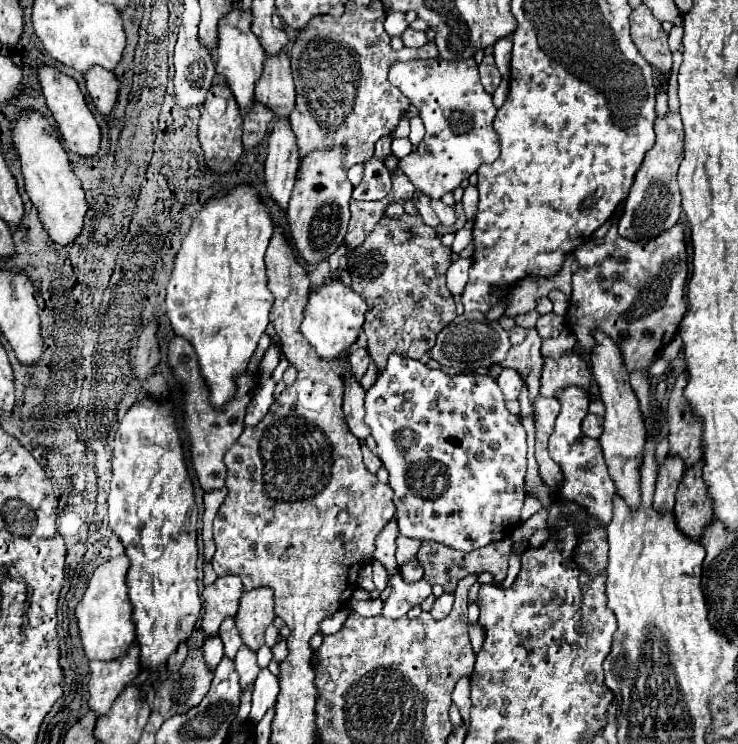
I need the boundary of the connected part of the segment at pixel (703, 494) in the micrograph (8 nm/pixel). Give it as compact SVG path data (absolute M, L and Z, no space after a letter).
M700 459L696 467L686 469L676 493L676 507L674 507L680 531L692 539L698 539L704 527L710 525L712 521L712 497L704 487L702 467L704 459Z

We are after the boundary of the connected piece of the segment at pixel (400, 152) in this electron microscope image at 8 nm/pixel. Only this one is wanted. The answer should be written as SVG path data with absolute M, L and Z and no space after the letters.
M404 137L404 139L394 139L394 141L392 141L392 153L394 153L398 159L402 159L404 155L408 155L410 151L412 151L412 143L410 143L408 137Z

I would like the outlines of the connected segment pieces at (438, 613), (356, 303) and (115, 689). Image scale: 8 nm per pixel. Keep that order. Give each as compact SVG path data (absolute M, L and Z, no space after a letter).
M444 593L442 597L438 597L430 609L434 619L444 619L450 611L452 611L452 603L454 603L454 595L452 593Z
M332 279L330 283L324 283L318 289L310 289L304 313L306 315L302 319L300 333L312 343L312 347L324 361L332 361L358 339L358 331L364 325L366 303L364 299L360 299L360 295L356 295L356 291L346 287L342 281Z
M138 641L132 643L132 647L114 661L90 661L90 709L98 715L104 715L114 699L120 695L124 687L128 687L138 675L142 673L140 667L140 647Z

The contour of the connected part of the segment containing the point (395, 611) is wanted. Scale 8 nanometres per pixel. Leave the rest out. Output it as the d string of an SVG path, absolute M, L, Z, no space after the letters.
M396 571L396 575L390 577L390 585L392 585L392 591L386 599L382 615L392 619L404 617L414 605L420 605L432 593L432 585L424 583L424 579L408 583L402 579L400 571Z

